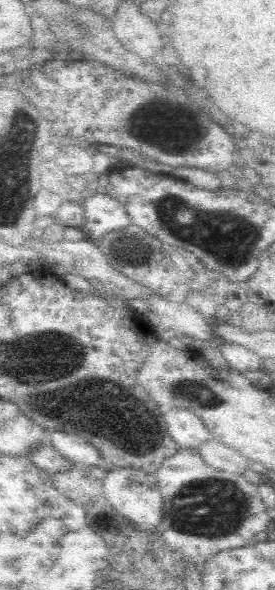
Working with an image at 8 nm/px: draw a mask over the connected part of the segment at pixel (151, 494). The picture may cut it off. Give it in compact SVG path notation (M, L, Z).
M133 468L117 469L105 477L105 499L117 516L123 518L131 528L141 533L159 533L161 527L161 495L155 485L155 475Z

